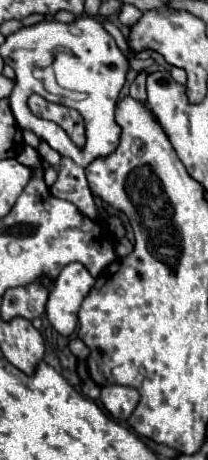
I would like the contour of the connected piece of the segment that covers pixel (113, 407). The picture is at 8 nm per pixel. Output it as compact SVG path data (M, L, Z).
M104 386L100 400L114 420L126 422L134 412L140 400L140 394L136 388L130 388L130 386Z

